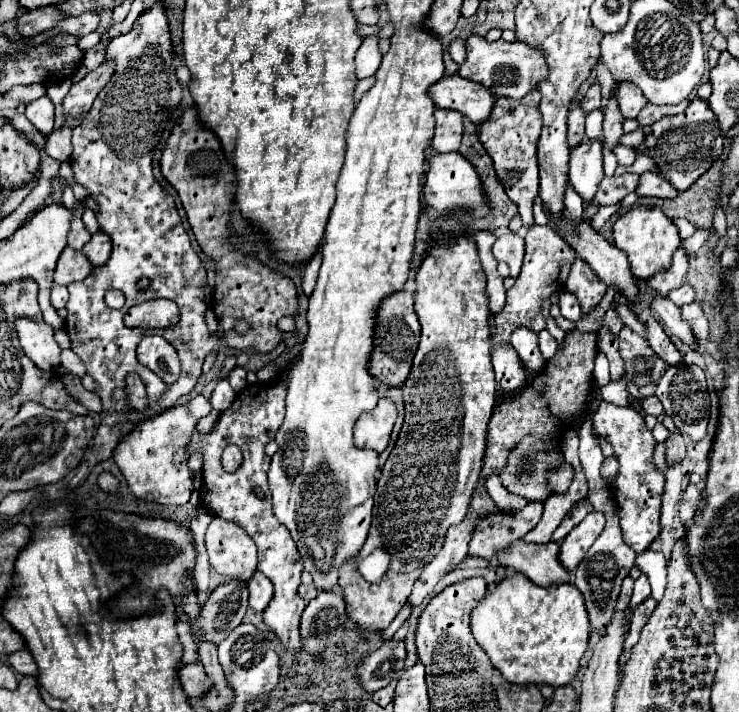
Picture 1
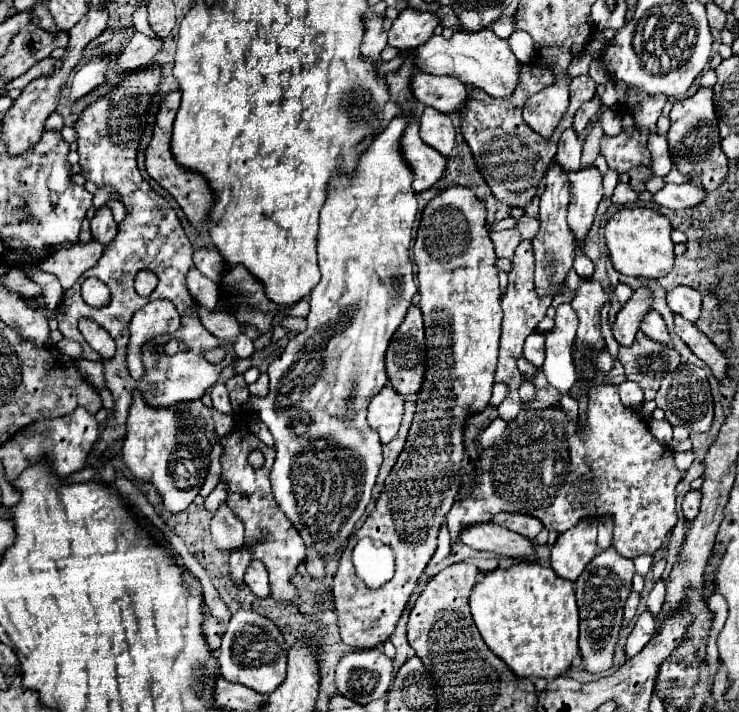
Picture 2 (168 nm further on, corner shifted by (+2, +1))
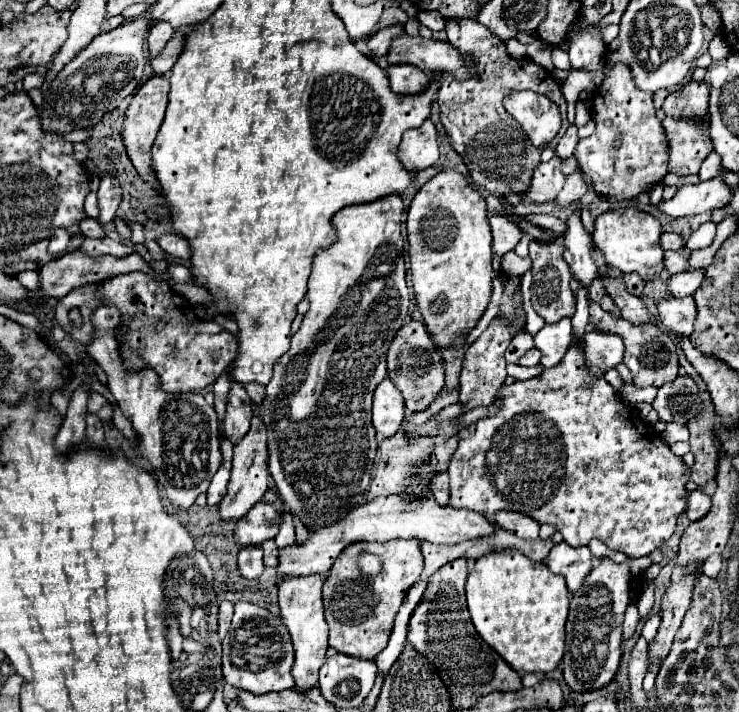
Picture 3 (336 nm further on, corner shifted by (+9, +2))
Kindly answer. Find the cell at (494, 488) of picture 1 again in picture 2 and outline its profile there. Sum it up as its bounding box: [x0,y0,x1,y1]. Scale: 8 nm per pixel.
[478,418,505,448]

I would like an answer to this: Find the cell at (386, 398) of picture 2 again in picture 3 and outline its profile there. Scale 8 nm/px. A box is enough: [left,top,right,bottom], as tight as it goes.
[372,377,404,437]

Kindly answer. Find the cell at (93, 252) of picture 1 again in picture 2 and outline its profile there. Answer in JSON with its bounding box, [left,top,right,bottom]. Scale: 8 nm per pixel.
[91,204,117,244]

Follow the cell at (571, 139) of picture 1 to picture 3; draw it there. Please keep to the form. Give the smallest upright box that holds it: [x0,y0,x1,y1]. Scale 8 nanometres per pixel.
[528,157,564,203]

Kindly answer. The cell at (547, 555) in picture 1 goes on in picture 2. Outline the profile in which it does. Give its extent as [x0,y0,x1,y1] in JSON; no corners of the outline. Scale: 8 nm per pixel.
[459,522,535,560]

